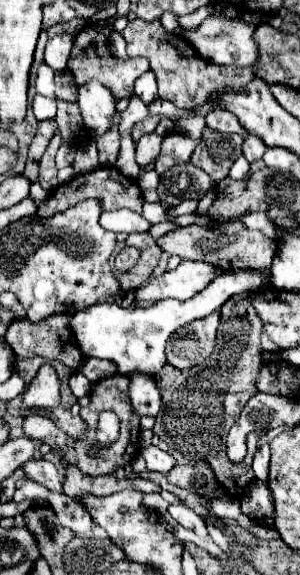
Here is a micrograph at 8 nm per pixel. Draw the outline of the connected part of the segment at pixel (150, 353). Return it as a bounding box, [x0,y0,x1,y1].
[70,270,272,376]

